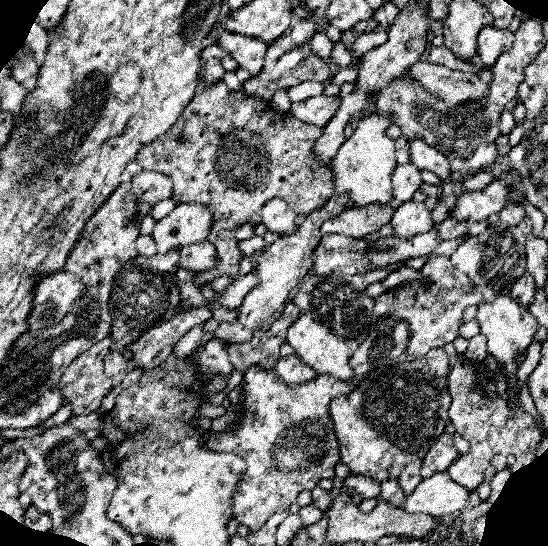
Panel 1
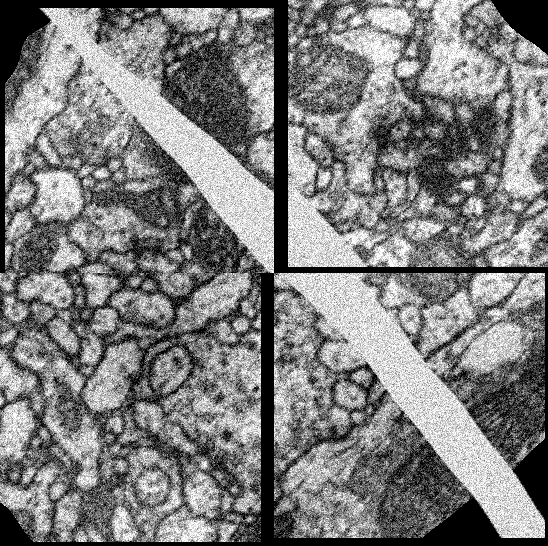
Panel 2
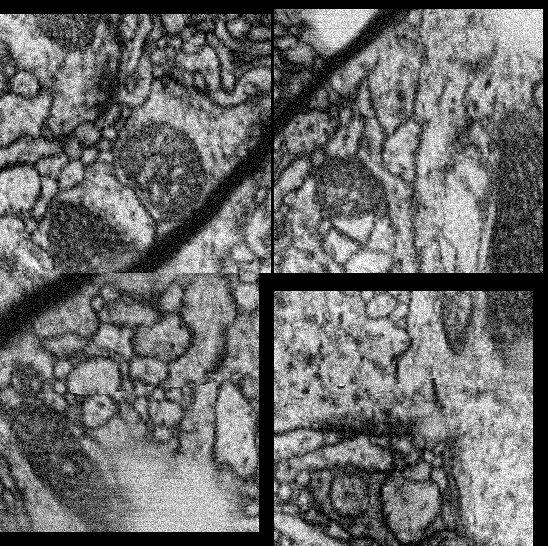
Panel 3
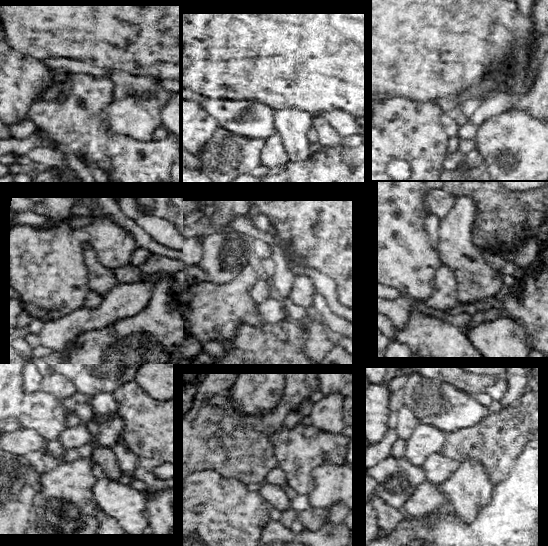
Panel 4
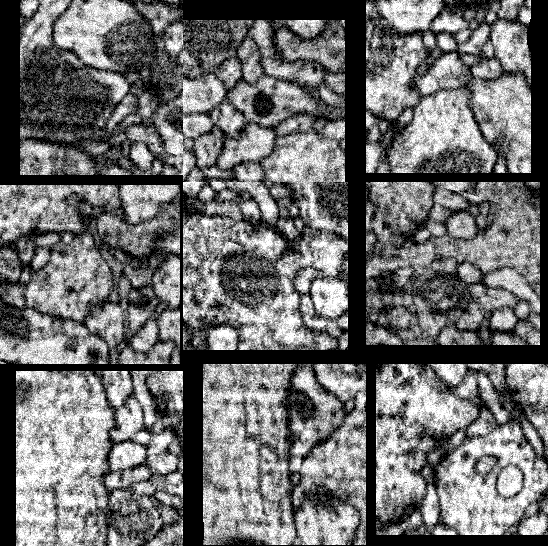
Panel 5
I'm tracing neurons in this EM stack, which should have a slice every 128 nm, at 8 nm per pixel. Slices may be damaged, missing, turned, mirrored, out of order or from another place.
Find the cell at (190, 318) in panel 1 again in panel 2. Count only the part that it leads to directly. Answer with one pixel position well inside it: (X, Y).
(419, 229)

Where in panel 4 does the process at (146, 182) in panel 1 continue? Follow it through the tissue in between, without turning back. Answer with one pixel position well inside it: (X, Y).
(328, 137)

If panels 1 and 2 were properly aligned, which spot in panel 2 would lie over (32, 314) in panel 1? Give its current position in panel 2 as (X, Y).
(530, 285)

